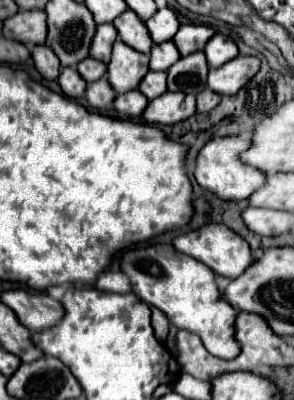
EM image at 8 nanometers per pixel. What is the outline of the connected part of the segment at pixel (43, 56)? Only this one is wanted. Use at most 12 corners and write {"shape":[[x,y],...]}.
{"shape":[[34,46],[32,58],[44,80],[56,80],[60,60],[48,46]]}

